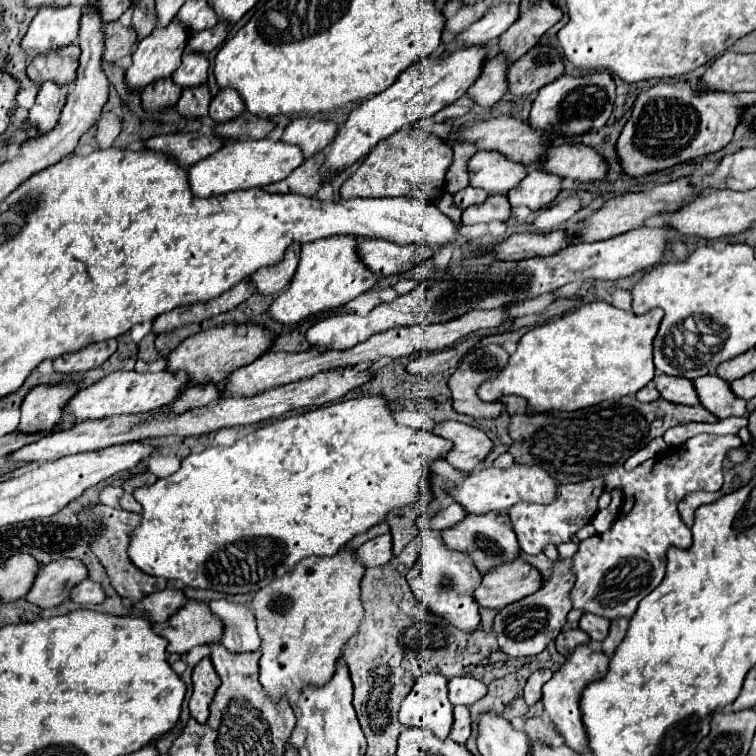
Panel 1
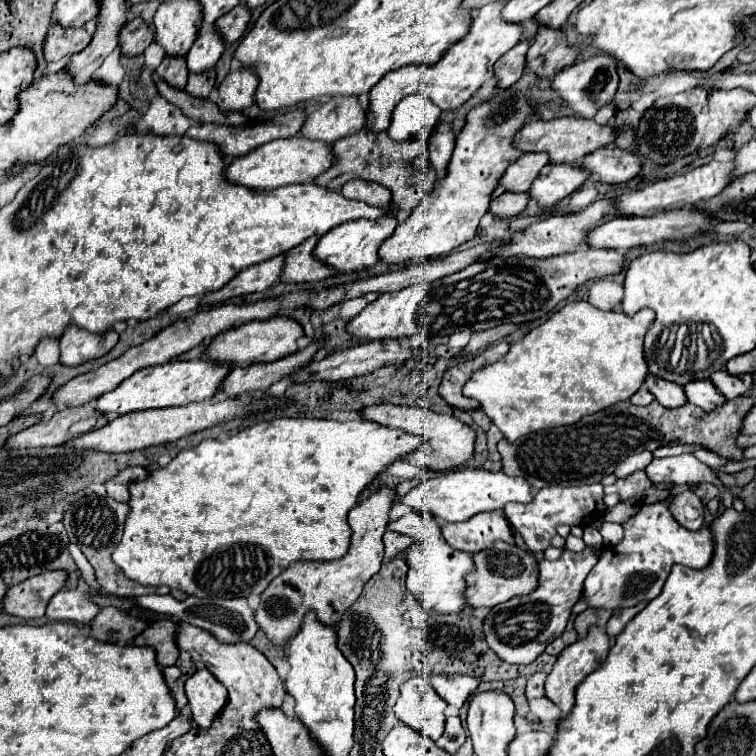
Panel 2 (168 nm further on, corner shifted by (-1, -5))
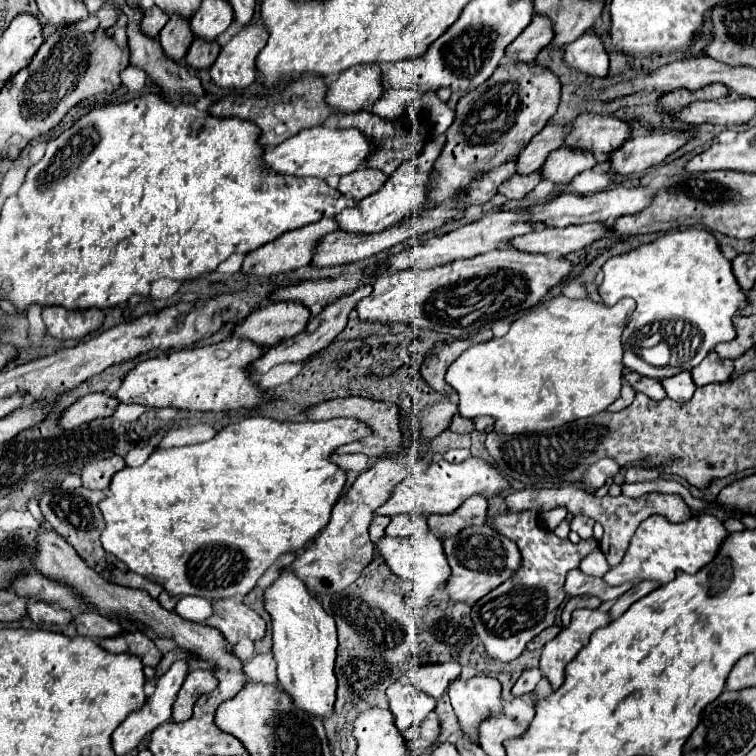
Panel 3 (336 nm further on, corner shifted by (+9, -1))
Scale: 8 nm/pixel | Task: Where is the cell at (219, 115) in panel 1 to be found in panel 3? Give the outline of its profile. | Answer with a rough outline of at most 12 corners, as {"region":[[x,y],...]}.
{"region":[[244,26],[218,54],[216,86],[248,88],[268,32]]}

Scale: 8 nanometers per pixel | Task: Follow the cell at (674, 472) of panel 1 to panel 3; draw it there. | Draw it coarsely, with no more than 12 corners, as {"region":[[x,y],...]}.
{"region":[[718,518],[638,526],[602,580],[666,584],[696,574],[728,532]]}

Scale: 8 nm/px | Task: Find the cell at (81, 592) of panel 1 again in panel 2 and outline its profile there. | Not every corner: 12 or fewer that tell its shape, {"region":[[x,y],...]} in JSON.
{"region":[[60,590],[46,618],[88,624],[100,608],[82,590]]}

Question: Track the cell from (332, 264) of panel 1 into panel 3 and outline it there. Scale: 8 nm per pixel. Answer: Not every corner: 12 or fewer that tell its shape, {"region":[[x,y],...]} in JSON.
{"region":[[446,136],[428,142],[376,194],[336,216],[340,232],[378,234],[414,216]]}

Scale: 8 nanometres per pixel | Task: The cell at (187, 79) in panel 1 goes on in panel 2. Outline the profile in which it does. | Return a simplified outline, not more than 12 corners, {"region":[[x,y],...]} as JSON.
{"region":[[214,26],[186,54],[188,70],[212,68],[226,44]]}

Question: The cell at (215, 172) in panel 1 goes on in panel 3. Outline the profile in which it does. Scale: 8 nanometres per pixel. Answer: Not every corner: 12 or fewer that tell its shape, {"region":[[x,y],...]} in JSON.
{"region":[[314,126],[264,150],[278,174],[326,178],[364,166],[358,130]]}

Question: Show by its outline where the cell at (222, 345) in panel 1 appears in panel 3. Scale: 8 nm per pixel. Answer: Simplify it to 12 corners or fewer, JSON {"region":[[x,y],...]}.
{"region":[[304,304],[260,306],[234,326],[232,336],[262,348],[300,334]]}

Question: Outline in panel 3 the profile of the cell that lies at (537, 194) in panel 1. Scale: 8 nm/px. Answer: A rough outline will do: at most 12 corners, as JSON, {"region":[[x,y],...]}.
{"region":[[562,146],[548,156],[540,174],[570,184],[594,168],[592,154]]}

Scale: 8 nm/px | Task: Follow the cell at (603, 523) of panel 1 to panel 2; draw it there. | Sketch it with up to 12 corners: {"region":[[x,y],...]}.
{"region":[[604,522],[600,534],[604,546],[622,540],[620,524]]}

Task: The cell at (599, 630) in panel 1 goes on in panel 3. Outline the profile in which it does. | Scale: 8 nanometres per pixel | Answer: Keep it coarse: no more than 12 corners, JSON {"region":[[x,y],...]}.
{"region":[[574,596],[562,610],[564,628],[578,608],[598,608],[594,596]]}

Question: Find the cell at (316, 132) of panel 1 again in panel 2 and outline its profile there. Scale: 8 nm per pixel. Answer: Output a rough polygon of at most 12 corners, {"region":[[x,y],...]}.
{"region":[[334,96],[312,112],[302,136],[332,144],[366,126],[356,96]]}

